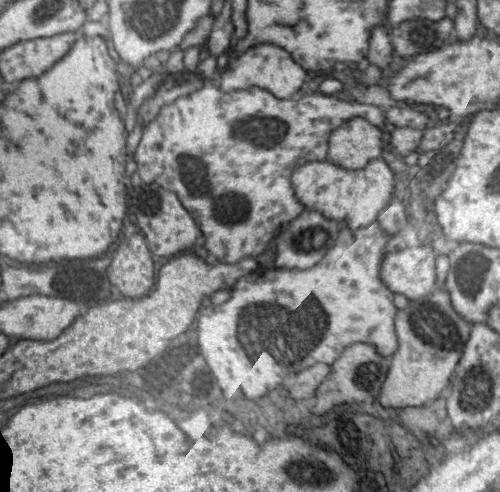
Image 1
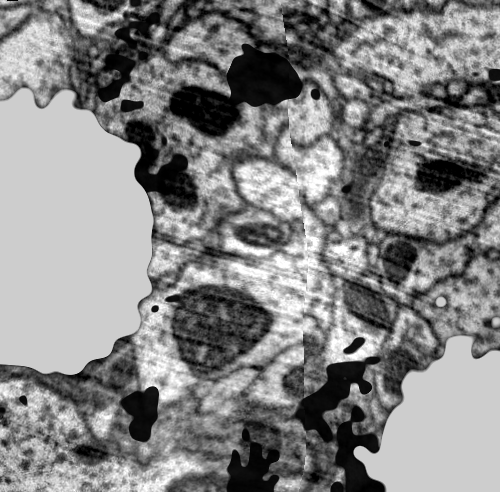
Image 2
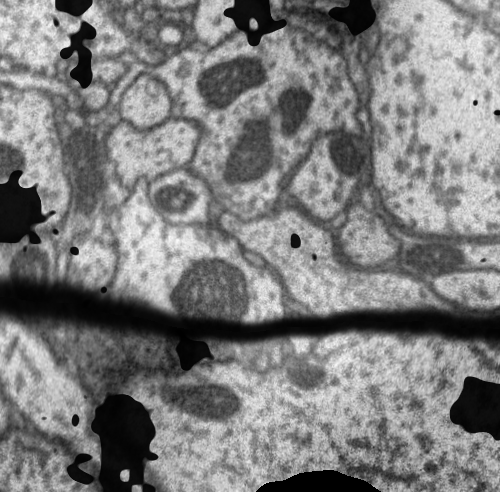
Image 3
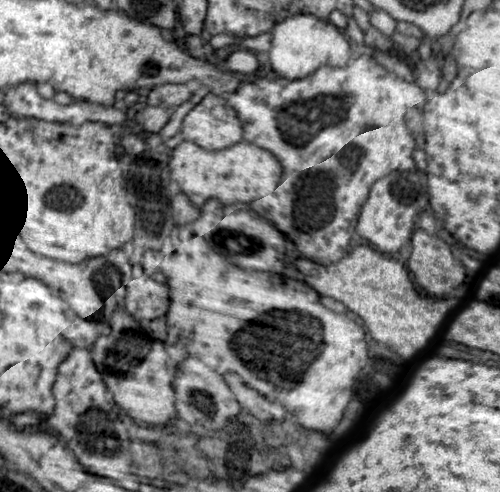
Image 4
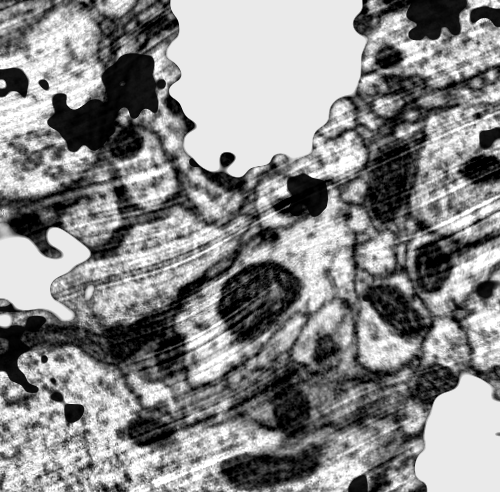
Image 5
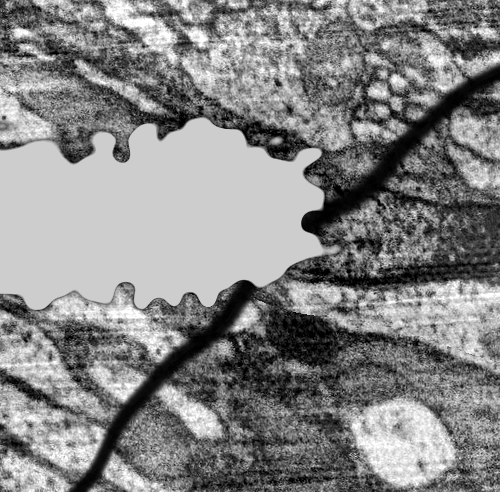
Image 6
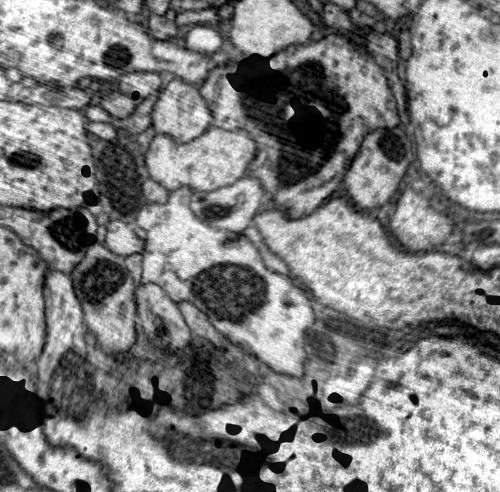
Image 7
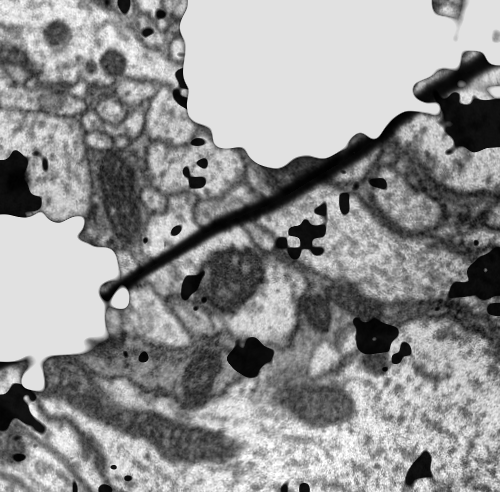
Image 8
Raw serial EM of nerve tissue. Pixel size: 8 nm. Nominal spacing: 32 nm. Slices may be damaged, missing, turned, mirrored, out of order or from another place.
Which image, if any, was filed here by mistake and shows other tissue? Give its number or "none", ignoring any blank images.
6

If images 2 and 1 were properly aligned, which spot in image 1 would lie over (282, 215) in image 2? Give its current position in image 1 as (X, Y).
(331, 212)

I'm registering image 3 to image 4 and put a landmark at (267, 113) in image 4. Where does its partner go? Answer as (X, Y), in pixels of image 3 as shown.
(193, 82)

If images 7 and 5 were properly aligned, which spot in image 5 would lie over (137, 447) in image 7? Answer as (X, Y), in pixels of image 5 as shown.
(356, 445)

